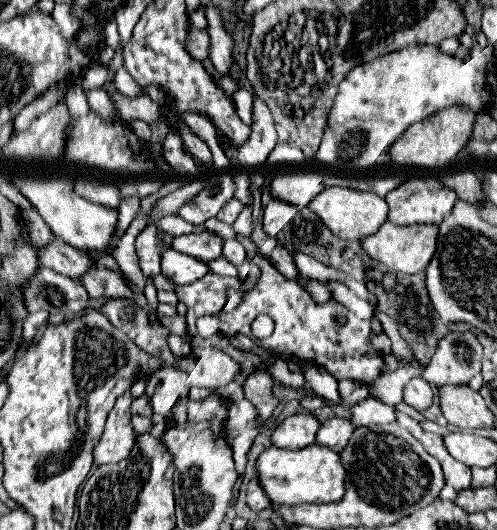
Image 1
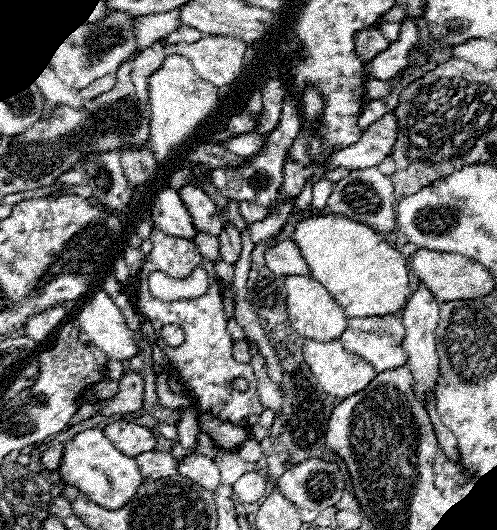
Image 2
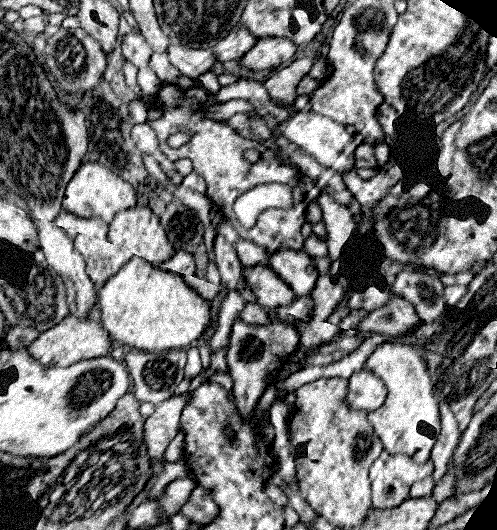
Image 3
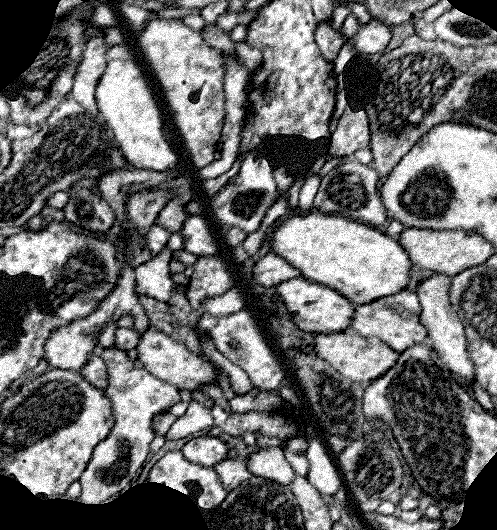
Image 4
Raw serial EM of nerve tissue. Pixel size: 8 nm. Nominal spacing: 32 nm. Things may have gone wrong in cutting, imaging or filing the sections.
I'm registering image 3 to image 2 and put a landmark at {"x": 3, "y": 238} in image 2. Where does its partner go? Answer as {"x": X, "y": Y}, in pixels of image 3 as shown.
{"x": 496, "y": 213}

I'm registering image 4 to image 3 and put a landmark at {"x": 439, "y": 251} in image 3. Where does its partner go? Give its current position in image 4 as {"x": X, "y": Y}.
{"x": 64, "y": 245}

